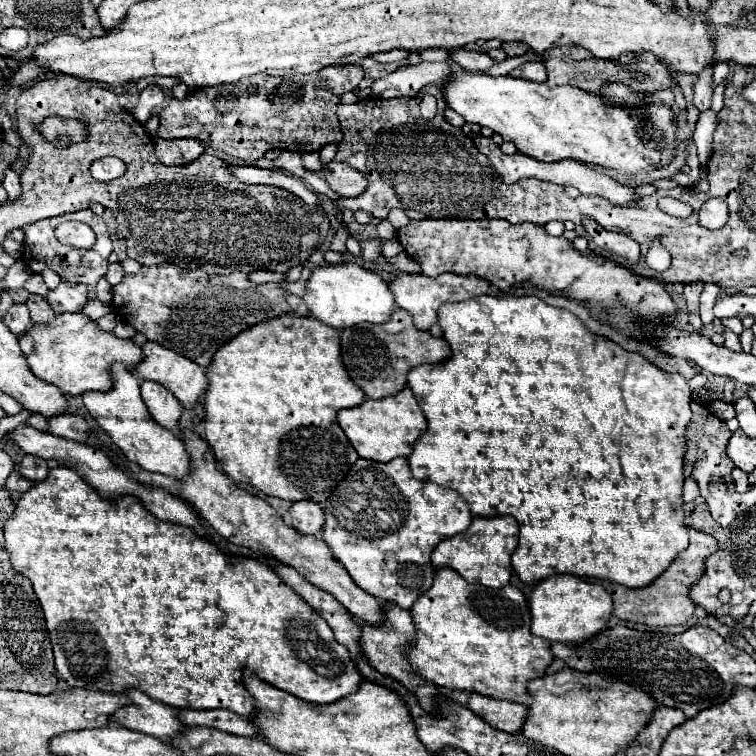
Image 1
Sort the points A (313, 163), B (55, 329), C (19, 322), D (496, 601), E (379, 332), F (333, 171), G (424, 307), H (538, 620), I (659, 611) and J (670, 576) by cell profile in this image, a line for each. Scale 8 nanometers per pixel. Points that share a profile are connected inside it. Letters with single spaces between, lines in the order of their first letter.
A
B
C
D
E
F
G
H
I J

